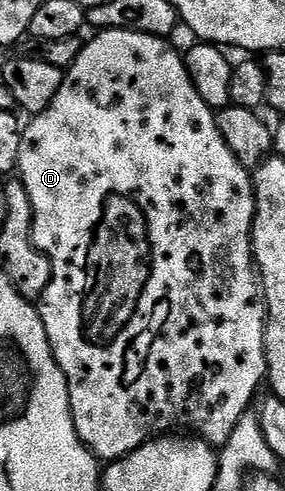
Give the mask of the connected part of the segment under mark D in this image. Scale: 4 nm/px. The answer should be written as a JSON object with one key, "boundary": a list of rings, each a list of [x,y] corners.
{"boundary":[[[107,28],[98,31],[94,36],[97,37],[90,44],[88,41],[82,47],[79,58],[75,58],[73,65],[65,72],[65,80],[59,86],[59,94],[55,94],[51,106],[47,106],[47,110],[36,113],[30,119],[33,121],[24,125],[21,134],[16,171],[19,173],[20,182],[25,188],[29,205],[33,211],[33,246],[49,259],[49,265],[53,268],[51,282],[47,286],[47,290],[43,290],[40,301],[36,305],[37,313],[41,316],[43,330],[47,330],[47,338],[53,351],[53,357],[57,359],[57,364],[63,370],[63,374],[69,383],[69,401],[71,402],[71,414],[75,422],[75,430],[81,441],[85,443],[86,448],[97,457],[98,461],[121,460],[127,454],[134,452],[139,446],[146,444],[148,440],[172,433],[174,430],[192,434],[194,437],[204,440],[206,444],[210,444],[215,450],[220,450],[229,441],[231,434],[235,434],[235,426],[239,422],[239,418],[243,418],[250,411],[251,405],[258,395],[257,387],[263,384],[267,376],[265,367],[265,305],[259,299],[259,277],[253,262],[253,219],[255,218],[253,178],[250,169],[244,168],[235,158],[235,154],[231,154],[227,142],[223,142],[223,138],[217,129],[217,118],[214,109],[209,108],[207,102],[203,102],[203,98],[199,98],[199,90],[195,90],[195,86],[191,82],[184,55],[180,51],[177,53],[169,45],[170,41],[168,39],[152,36],[146,32],[136,32],[130,28]]]}

